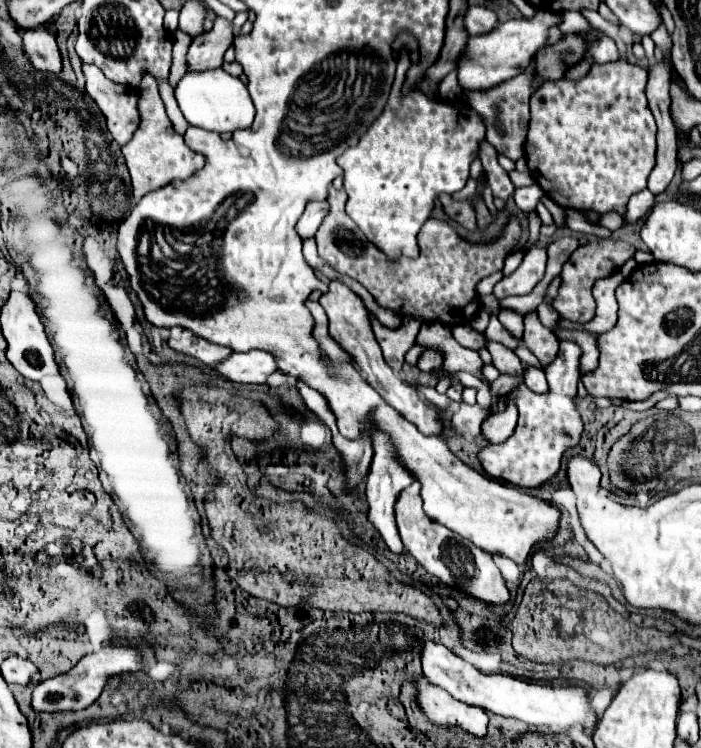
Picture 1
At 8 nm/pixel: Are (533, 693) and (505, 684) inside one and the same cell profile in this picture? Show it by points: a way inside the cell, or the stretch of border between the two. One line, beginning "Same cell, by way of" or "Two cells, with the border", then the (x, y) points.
Same cell, by way of (517, 696)

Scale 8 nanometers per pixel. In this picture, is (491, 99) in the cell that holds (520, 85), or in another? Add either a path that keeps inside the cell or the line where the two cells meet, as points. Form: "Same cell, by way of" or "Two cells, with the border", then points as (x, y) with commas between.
Same cell, by way of (505, 88)

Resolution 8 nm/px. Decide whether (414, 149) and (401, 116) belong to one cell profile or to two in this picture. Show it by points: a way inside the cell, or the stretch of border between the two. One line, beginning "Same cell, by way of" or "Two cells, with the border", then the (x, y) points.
Same cell, by way of (406, 133)

